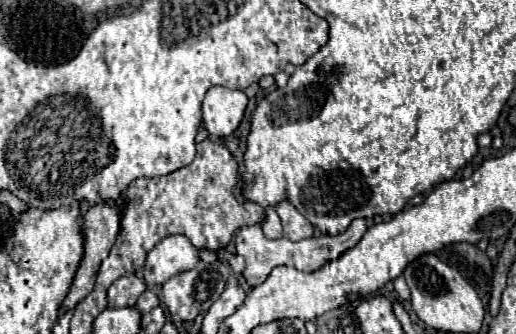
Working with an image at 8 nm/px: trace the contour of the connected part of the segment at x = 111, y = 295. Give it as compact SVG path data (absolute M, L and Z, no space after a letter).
M124 276L118 278L110 290L108 290L108 306L122 308L122 306L134 306L138 296L146 290L146 284L138 276Z

